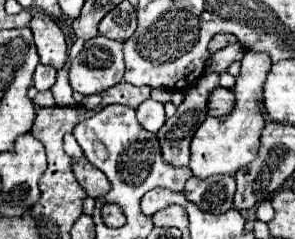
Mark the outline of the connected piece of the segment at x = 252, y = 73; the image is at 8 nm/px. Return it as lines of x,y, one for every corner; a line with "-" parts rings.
246,52
242,58
242,72
236,78
234,94
236,94
236,108
224,118
206,118
202,126
196,130
192,144
190,144
190,170
198,178
208,178
212,174
236,174
238,168
248,166
258,152
260,132
264,128
262,116
262,84
270,70
272,62
266,52

